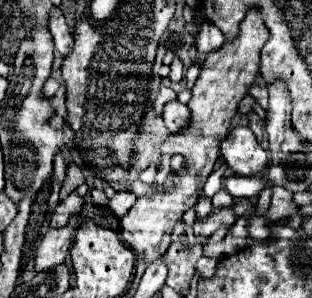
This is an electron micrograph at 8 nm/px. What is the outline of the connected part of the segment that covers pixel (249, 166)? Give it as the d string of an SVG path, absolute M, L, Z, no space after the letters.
M236 126L220 142L220 152L236 174L256 176L268 170L268 152L260 146L254 132L246 126Z

